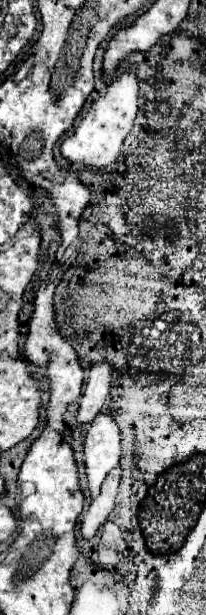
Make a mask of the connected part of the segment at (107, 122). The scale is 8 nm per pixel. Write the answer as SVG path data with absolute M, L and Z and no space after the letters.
M120 68L116 76L110 80L106 90L92 102L86 116L80 120L78 128L62 142L62 156L70 162L92 166L92 168L106 168L108 164L116 162L120 156L120 148L124 138L128 136L132 122L138 112L138 80L134 68Z

